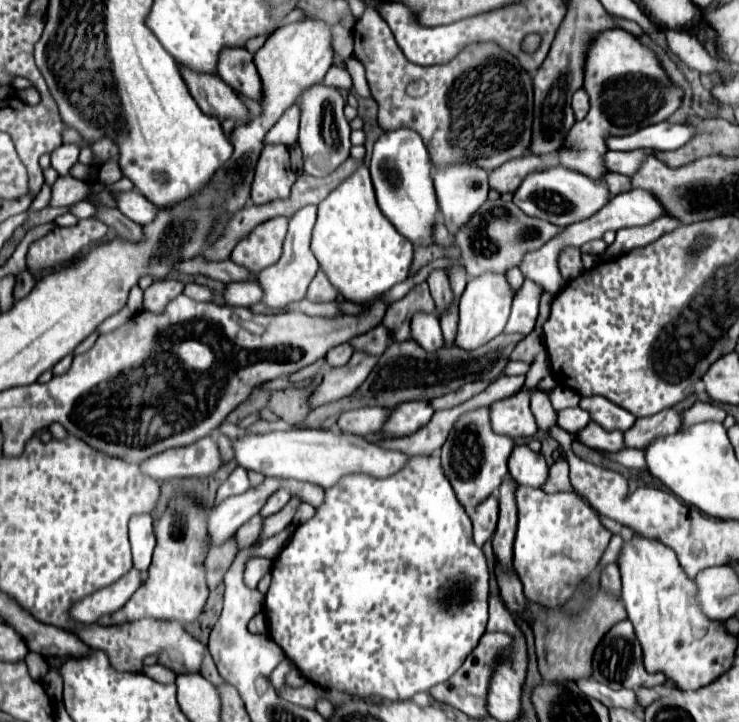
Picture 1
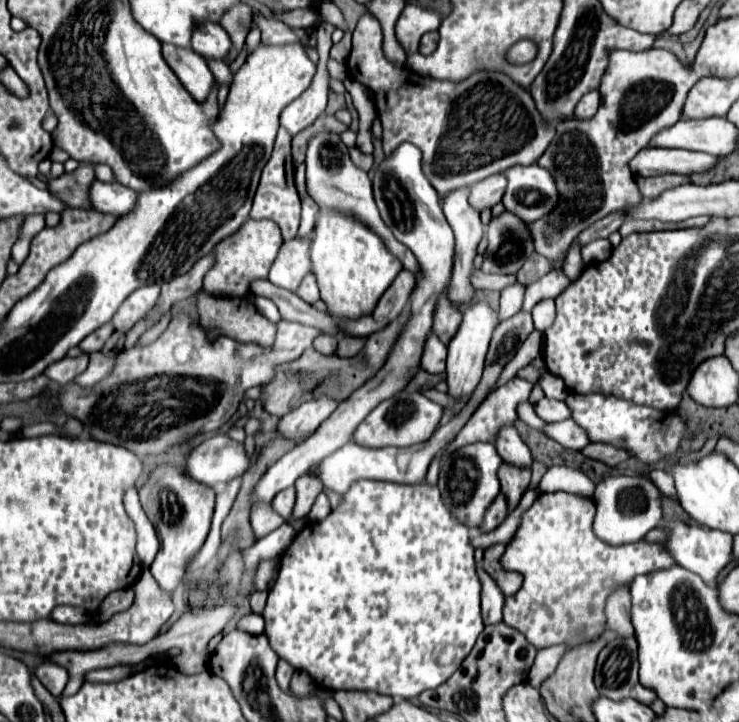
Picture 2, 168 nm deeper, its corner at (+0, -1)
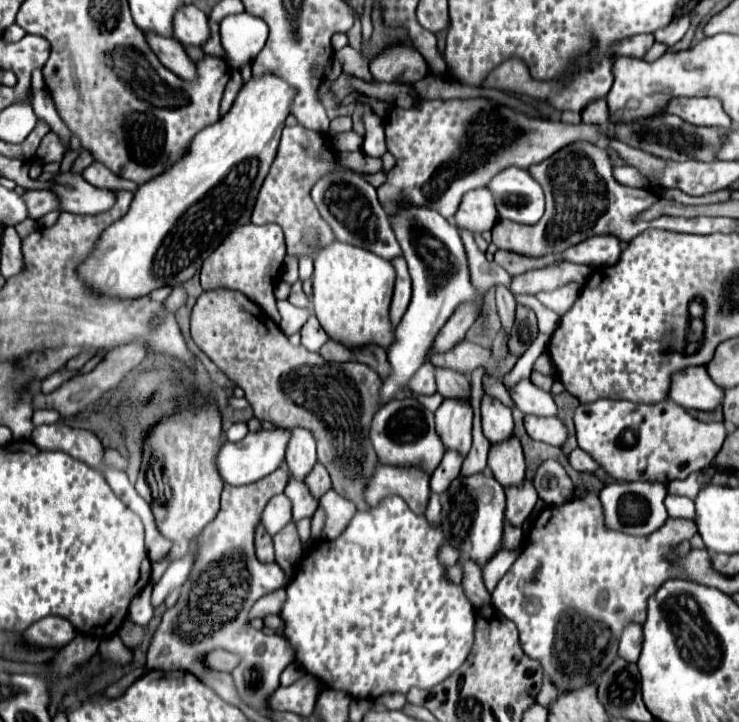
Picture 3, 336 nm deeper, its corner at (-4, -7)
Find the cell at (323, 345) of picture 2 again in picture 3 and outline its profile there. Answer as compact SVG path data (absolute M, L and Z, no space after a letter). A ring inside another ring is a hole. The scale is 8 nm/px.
M309 317L309 321L301 329L301 343L309 351L319 351L329 341L329 335L321 329L317 317Z

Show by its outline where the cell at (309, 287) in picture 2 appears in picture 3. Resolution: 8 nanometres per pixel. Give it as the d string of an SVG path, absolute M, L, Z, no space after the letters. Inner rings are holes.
M295 281L295 285L291 287L291 295L289 295L289 299L287 299L289 303L293 303L295 307L307 307L309 305L309 297L305 295L305 291L303 291L303 285L299 283L299 281Z

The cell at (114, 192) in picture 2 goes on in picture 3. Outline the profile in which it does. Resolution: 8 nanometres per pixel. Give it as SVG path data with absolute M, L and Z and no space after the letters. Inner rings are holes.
M59 173L55 177L57 195L61 195L61 211L77 215L99 215L115 205L115 191L99 189L87 183L79 173Z

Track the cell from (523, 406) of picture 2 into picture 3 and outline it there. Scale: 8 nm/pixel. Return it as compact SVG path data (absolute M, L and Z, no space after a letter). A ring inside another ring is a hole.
M485 374L483 376L482 384L486 394L495 399L499 399L499 401L505 403L509 409L515 409L515 403L513 403L509 391L505 389L505 385L502 382L491 379L490 377L487 377L487 374Z

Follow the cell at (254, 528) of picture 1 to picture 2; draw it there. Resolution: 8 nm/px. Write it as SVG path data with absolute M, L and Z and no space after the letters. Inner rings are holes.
M255 505L251 509L251 527L253 527L257 539L269 535L283 523L285 523L285 519L273 509L273 505Z

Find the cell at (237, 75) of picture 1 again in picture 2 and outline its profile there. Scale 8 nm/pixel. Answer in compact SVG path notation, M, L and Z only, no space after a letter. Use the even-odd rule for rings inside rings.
M205 21L197 33L193 33L193 51L197 51L203 57L223 59L231 49L229 35L221 29L219 23Z

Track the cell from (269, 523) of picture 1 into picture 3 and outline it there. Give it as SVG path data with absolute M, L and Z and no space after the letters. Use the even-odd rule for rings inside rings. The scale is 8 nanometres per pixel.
M315 463L315 467L311 469L311 473L303 481L309 487L311 495L315 497L315 501L319 501L331 489L331 477L329 477L327 469L321 463Z

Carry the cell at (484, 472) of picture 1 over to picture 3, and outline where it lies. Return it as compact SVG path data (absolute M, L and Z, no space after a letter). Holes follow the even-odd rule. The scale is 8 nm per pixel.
M475 473L469 477L455 477L445 493L441 525L449 545L457 547L463 555L485 565L499 549L503 537L503 511L505 511L505 489L493 479L493 475Z

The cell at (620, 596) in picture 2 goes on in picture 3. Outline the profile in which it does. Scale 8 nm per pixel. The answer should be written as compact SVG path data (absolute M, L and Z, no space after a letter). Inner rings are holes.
M631 621L623 627L621 633L621 641L619 641L619 655L625 661L637 661L639 653L641 653L641 643L643 643L643 633L641 633L641 625Z

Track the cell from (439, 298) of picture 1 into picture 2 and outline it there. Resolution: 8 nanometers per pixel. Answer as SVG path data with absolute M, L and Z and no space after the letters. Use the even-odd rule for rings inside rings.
M441 297L435 309L433 333L441 339L443 345L447 345L453 339L453 333L457 333L459 325L461 325L461 311L455 305L451 305L447 297Z

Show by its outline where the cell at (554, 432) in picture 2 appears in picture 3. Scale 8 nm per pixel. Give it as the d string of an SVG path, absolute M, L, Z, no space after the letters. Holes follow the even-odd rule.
M527 415L525 417L525 429L527 429L531 439L543 441L543 443L549 443L555 447L563 447L563 443L567 441L567 427L557 417L537 419L533 415Z

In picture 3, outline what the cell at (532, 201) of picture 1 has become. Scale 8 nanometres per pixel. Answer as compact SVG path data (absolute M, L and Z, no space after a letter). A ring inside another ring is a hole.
M509 167L509 169L497 173L493 177L493 183L489 183L487 187L495 195L495 203L497 203L497 211L499 211L501 219L509 219L509 221L523 223L523 225L533 225L543 217L545 195L543 195L541 185L531 177L531 173L527 169Z

